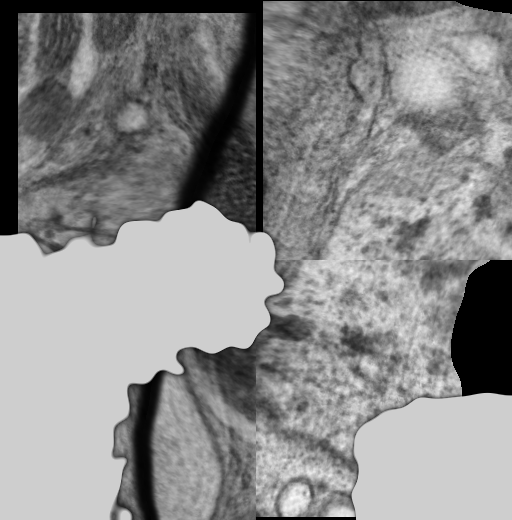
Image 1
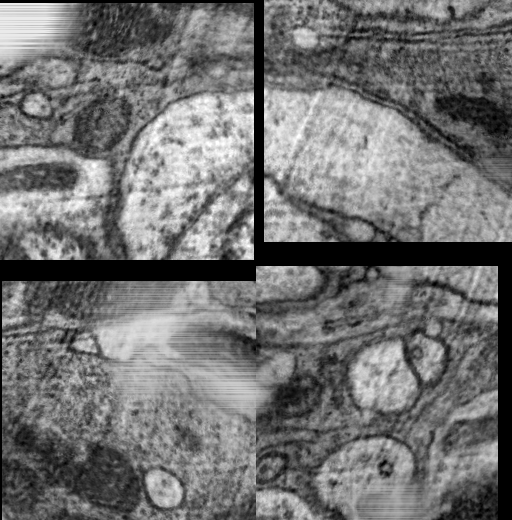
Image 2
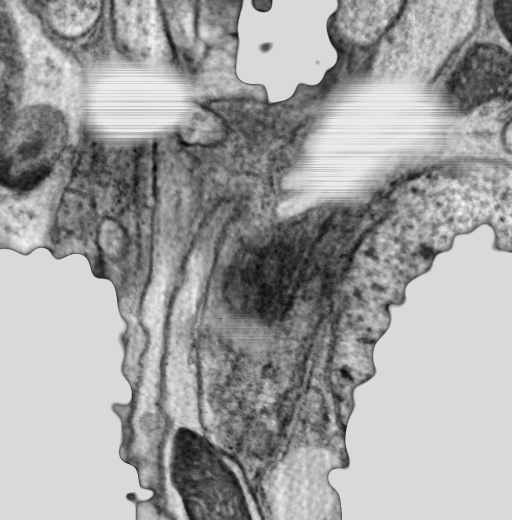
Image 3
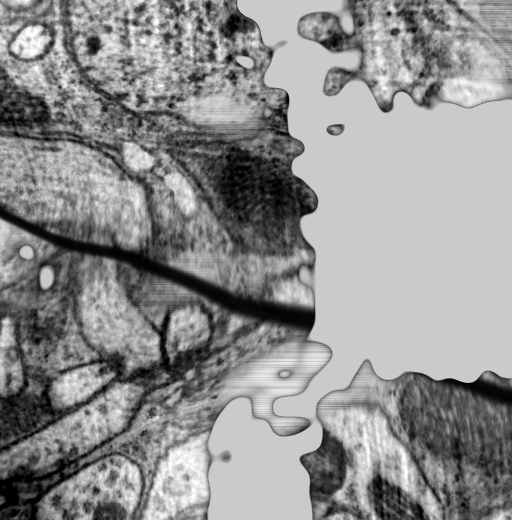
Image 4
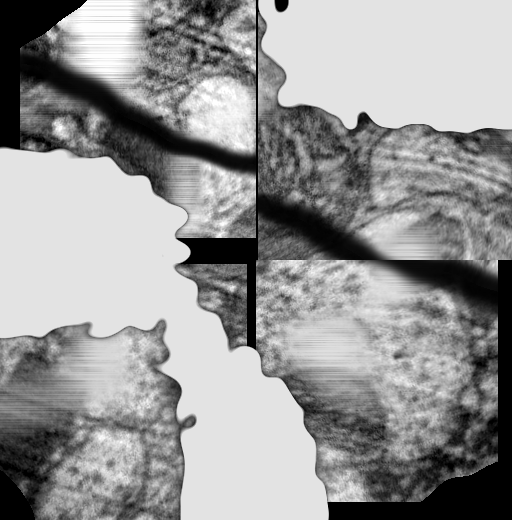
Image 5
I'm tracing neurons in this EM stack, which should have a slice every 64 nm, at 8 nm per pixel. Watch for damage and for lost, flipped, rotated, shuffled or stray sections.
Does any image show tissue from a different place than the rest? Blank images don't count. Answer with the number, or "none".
5

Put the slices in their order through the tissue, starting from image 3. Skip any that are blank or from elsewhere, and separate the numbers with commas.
3, 4, 1, 2

